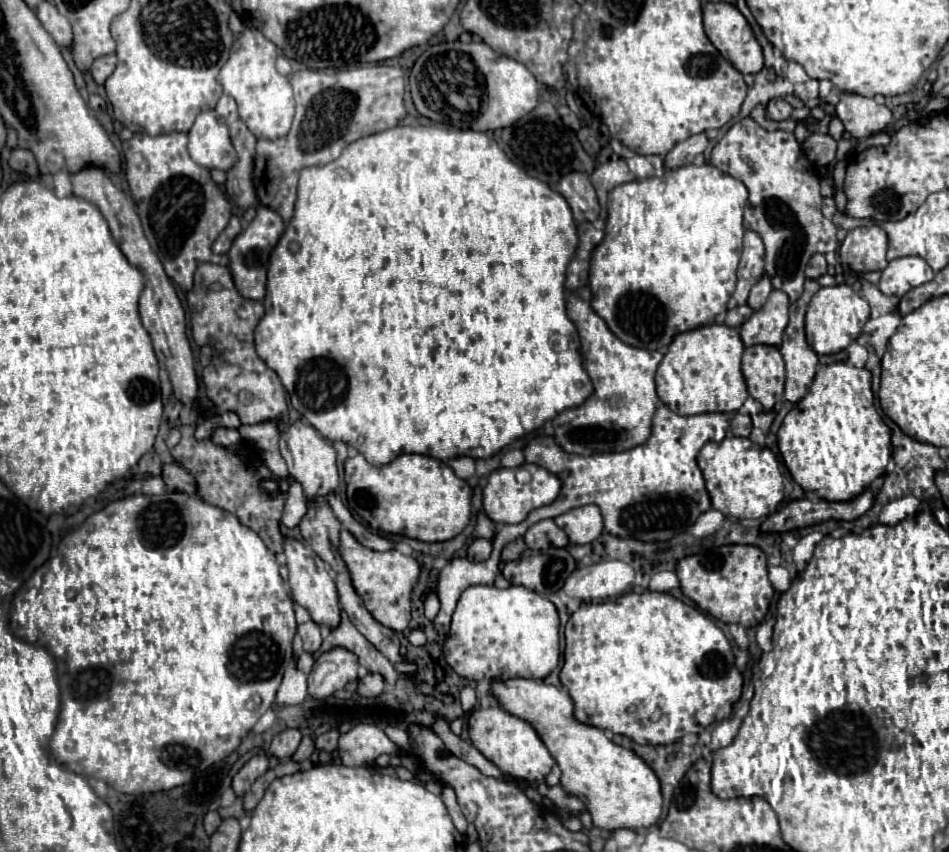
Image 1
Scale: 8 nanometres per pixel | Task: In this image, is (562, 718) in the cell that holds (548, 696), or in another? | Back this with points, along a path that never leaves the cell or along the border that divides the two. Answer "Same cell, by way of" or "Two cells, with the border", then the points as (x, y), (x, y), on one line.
Same cell, by way of (558, 706), (559, 717)

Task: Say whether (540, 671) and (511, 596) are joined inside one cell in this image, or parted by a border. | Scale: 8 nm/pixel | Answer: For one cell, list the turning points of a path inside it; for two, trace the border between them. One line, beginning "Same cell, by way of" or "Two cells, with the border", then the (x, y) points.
Same cell, by way of (525, 621)

